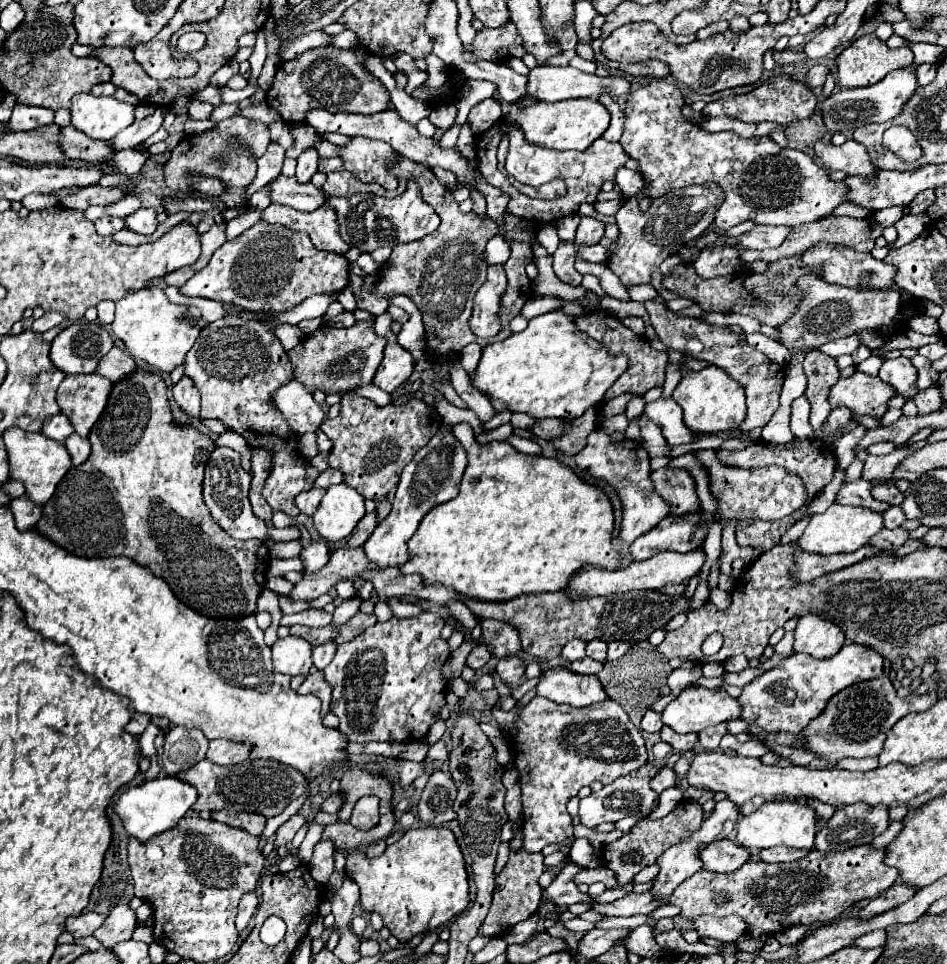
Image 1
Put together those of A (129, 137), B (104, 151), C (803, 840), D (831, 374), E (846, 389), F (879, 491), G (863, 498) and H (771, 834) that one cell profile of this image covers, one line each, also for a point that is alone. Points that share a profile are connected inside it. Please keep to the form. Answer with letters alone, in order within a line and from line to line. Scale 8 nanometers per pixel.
A
B
C H
D
E
F
G

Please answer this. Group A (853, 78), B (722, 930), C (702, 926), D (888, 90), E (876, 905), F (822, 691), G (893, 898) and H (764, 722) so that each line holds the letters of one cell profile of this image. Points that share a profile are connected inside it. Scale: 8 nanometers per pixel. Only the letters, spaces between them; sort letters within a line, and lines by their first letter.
A
B C
D
E G
F H

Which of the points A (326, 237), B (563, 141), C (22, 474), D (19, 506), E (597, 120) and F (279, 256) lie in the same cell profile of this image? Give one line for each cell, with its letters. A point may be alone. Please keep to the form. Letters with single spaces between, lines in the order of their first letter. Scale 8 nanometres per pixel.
A
B E
C
D
F

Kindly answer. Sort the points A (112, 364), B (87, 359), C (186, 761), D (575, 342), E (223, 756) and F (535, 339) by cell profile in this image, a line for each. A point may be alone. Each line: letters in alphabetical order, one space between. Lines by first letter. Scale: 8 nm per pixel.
A
B
C
D F
E

